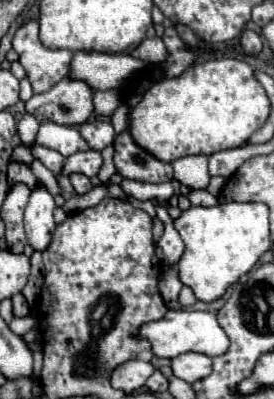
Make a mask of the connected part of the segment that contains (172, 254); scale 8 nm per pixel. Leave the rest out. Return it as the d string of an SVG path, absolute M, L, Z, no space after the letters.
M153 200L153 204L155 204L155 210L157 210L157 218L163 220L163 224L165 224L165 232L163 232L161 240L157 242L157 256L163 264L173 266L183 256L183 250L185 250L183 240L179 238L179 232L173 228L173 220L171 220L167 208L161 206L159 200Z

